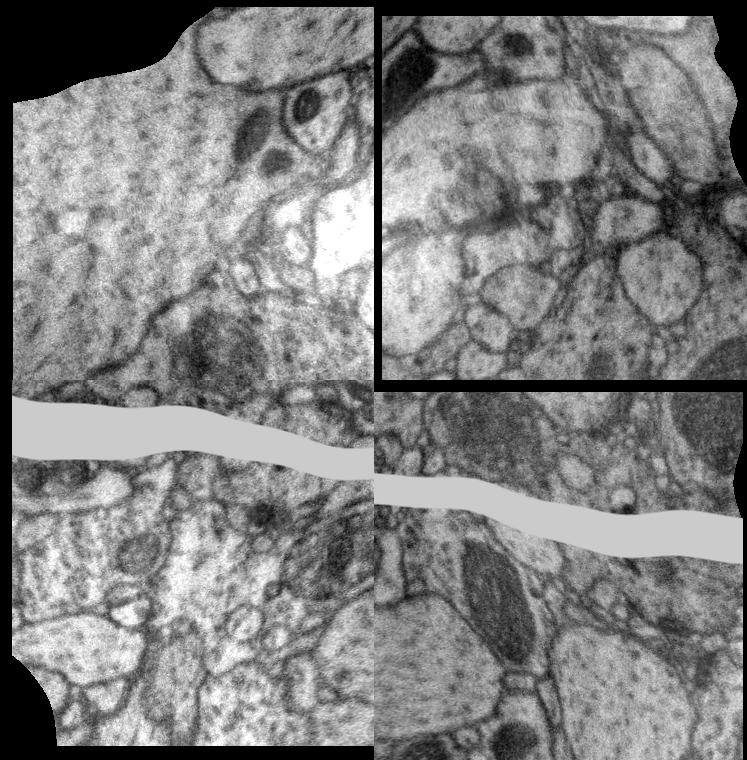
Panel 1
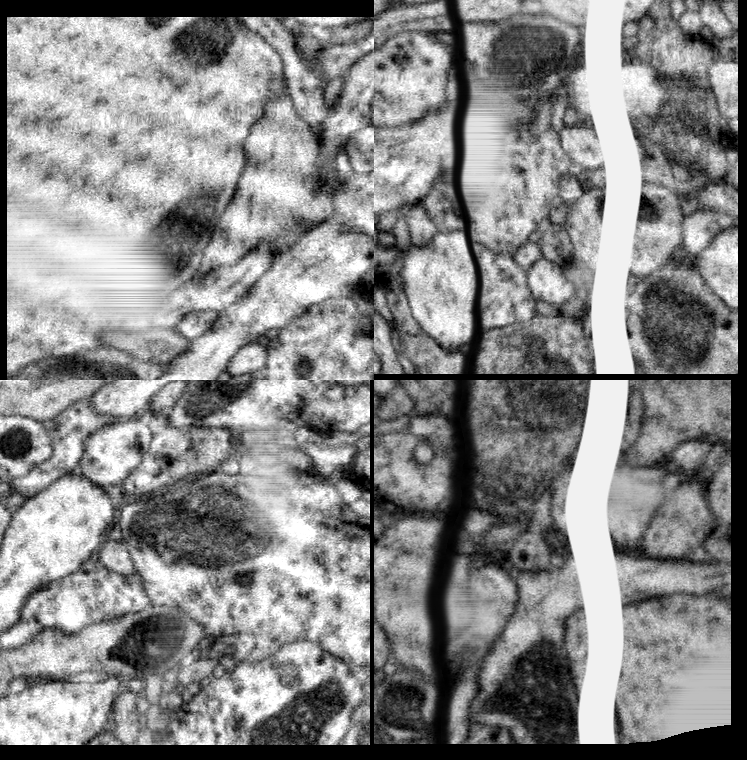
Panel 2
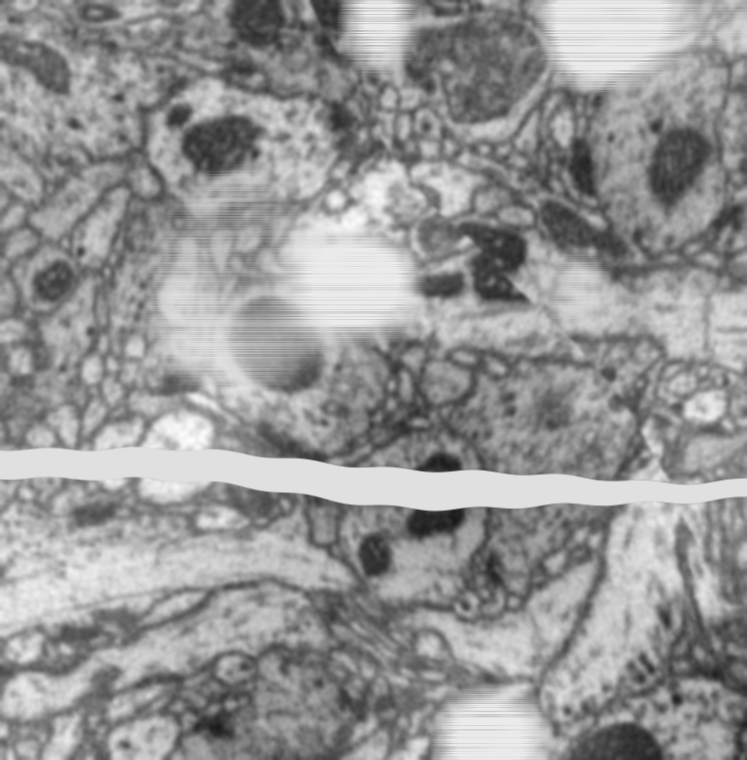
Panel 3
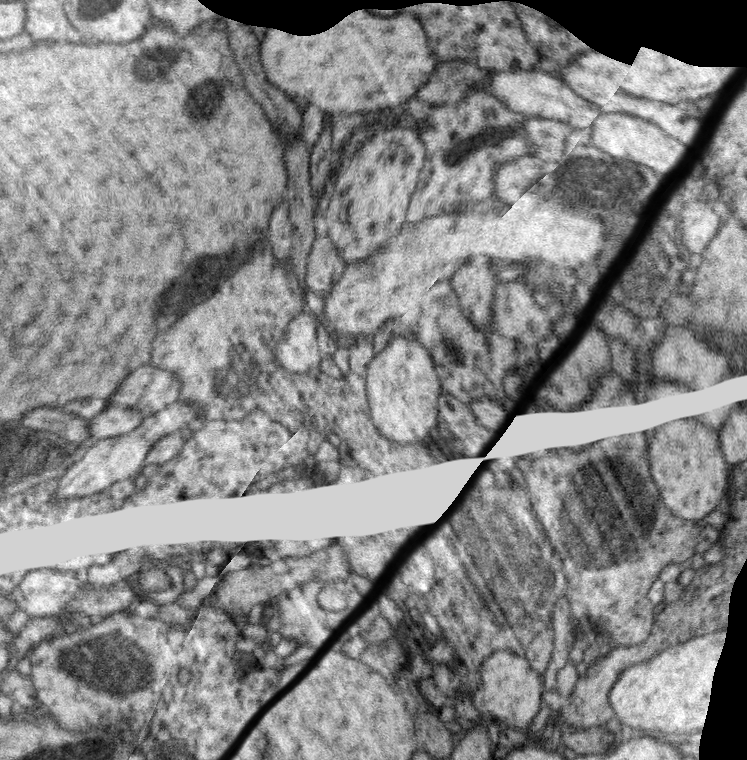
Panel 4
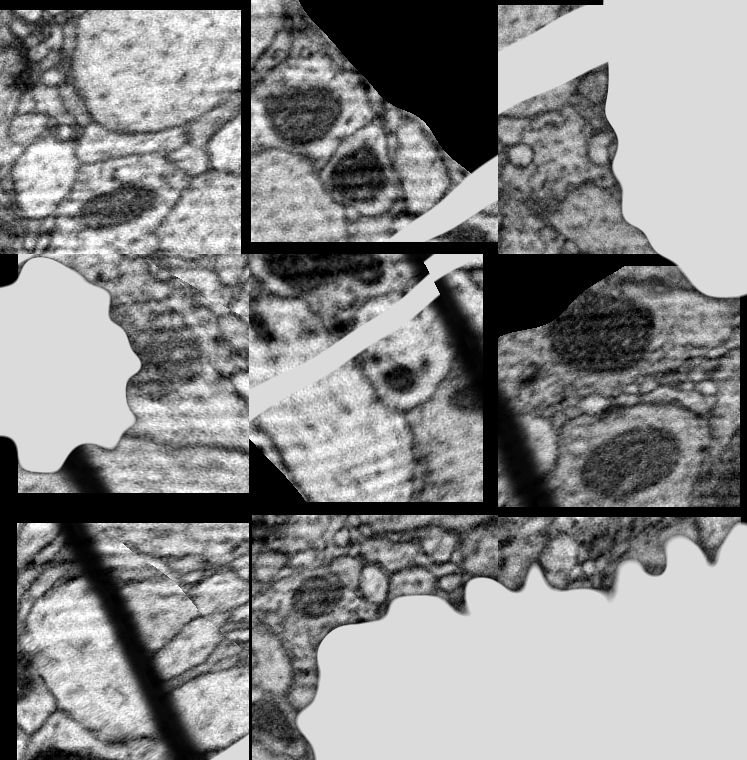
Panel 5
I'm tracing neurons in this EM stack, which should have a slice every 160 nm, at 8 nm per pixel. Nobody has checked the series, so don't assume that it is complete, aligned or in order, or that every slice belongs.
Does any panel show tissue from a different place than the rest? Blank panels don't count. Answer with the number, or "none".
3

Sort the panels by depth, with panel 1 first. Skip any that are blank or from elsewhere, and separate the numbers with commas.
1, 5, 4, 2

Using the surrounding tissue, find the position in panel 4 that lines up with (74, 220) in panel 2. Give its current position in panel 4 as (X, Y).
(57, 294)

